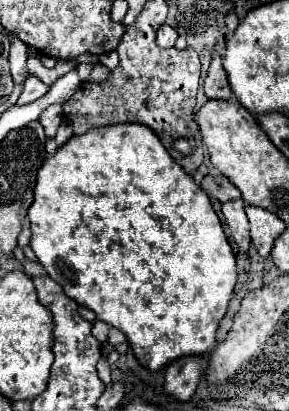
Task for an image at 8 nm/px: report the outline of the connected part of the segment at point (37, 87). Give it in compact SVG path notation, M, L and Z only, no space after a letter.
M30 76L30 78L26 80L26 84L24 84L24 90L22 90L20 98L18 98L18 104L20 104L20 106L30 104L30 102L34 102L34 100L42 98L46 92L48 92L48 86L46 86L40 78Z

